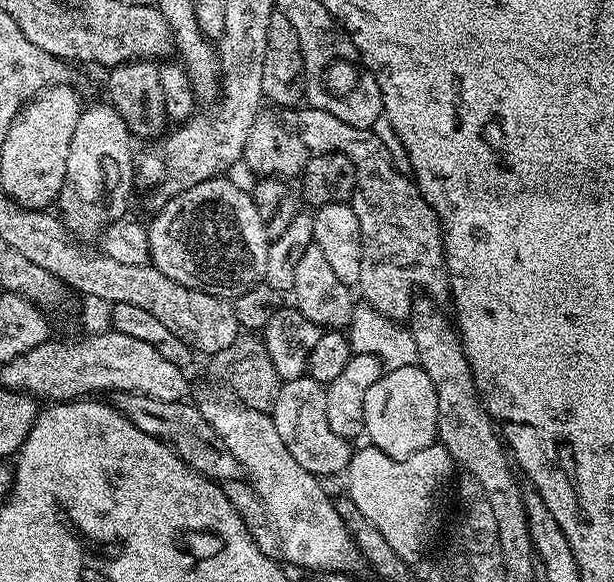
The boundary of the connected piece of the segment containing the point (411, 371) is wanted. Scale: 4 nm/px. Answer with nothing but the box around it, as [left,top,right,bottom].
[363,365,439,457]

